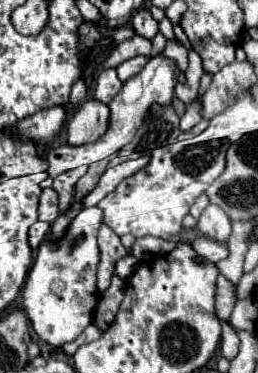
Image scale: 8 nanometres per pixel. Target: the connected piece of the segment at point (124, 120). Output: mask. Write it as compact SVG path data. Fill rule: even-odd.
M162 54L156 56L156 58L150 58L146 68L140 74L132 76L130 80L126 80L122 90L118 92L118 96L110 102L110 126L108 126L108 132L100 140L88 142L88 144L82 144L82 146L62 144L62 146L54 148L48 154L48 166L52 170L52 178L56 178L58 174L68 172L72 168L78 168L82 164L90 166L94 162L110 158L120 148L124 148L132 140L132 136L136 134L140 124L144 122L144 116L146 116L146 112L148 112L148 108L152 104L170 104L172 102L172 98L174 98L174 84L176 84L176 66L174 66L174 62L164 58Z

